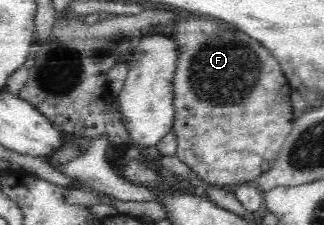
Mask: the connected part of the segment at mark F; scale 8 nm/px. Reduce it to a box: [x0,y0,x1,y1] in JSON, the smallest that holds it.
[170,19,295,186]

